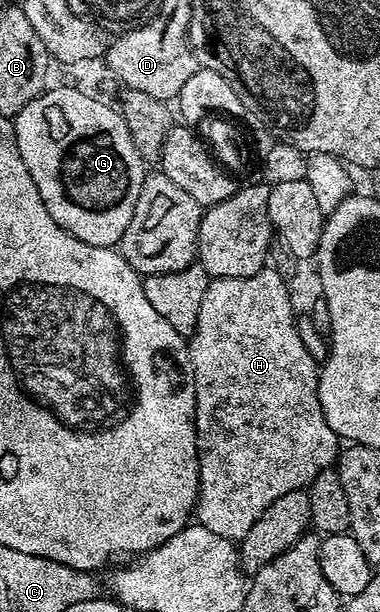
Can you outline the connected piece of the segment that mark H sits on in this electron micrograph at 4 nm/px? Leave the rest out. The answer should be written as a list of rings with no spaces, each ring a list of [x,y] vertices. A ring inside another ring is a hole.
[[[264,269],[252,277],[236,277],[235,279],[211,279],[208,293],[204,293],[204,301],[200,304],[200,317],[196,321],[196,329],[189,336],[190,360],[196,381],[196,445],[198,446],[198,501],[196,504],[196,521],[204,529],[212,529],[212,533],[220,533],[220,537],[231,541],[241,541],[256,525],[260,513],[276,501],[276,497],[284,497],[284,493],[301,491],[309,488],[310,483],[322,471],[327,470],[337,460],[340,440],[335,431],[328,425],[322,412],[318,396],[319,364],[304,349],[304,341],[300,341],[296,310],[290,304],[290,291],[287,280],[280,277],[273,269]]]

